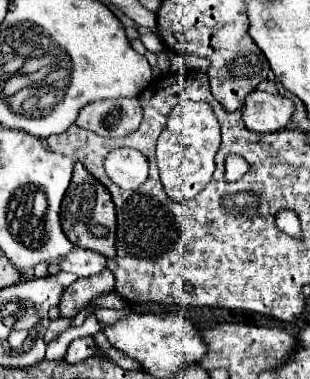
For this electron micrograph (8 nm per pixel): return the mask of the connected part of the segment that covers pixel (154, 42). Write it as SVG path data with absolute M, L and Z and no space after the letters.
M142 34L140 35L140 40L144 44L145 48L153 53L163 50L163 43L161 38L156 34Z

